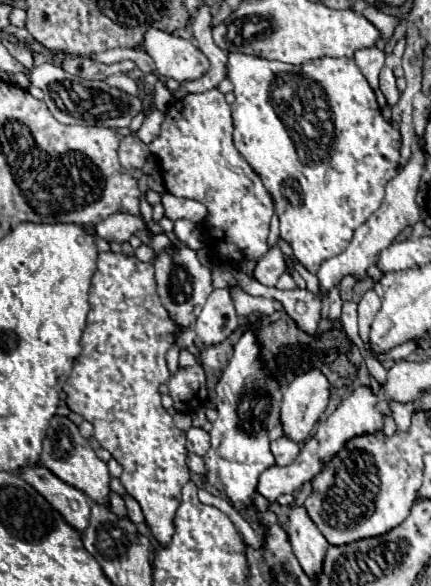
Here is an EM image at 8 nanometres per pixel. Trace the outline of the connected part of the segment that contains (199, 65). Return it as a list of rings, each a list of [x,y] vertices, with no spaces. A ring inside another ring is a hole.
[[[150,29],[144,35],[142,47],[154,59],[158,73],[166,79],[194,81],[200,79],[210,67],[206,55],[192,41],[160,29]]]

